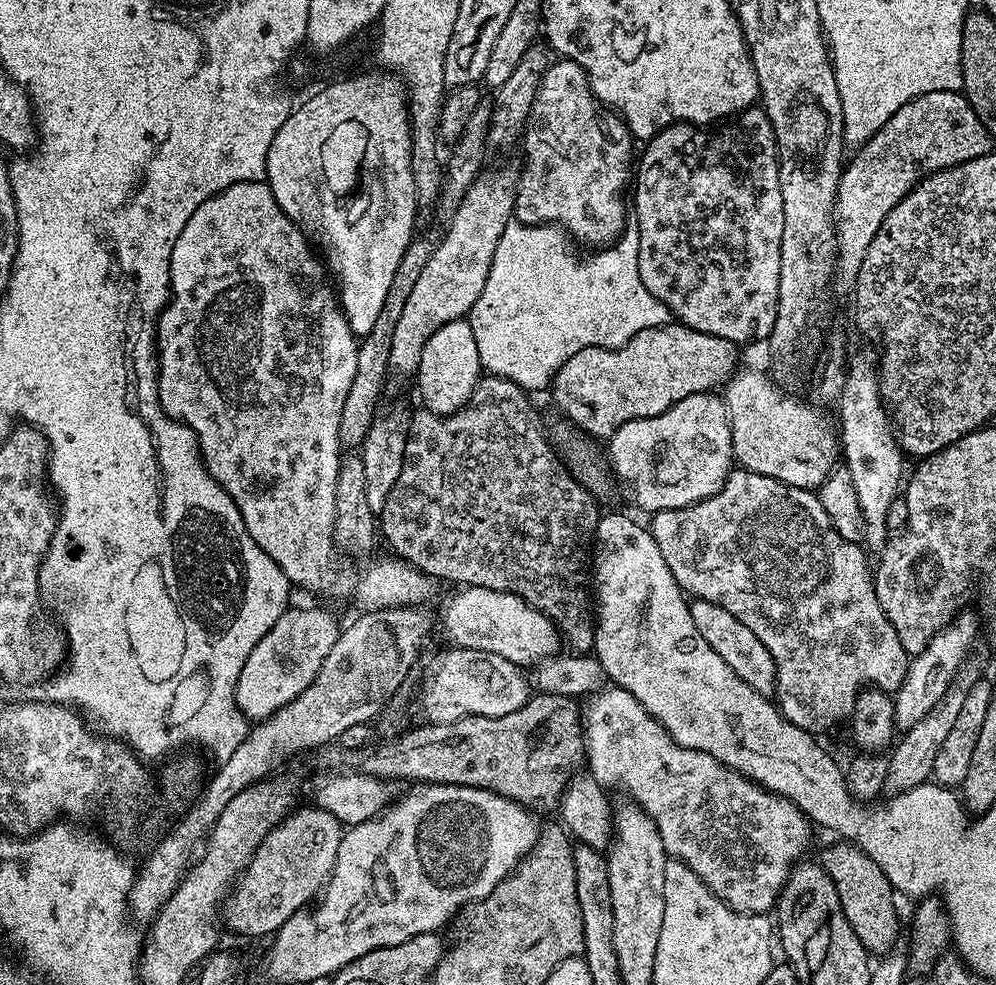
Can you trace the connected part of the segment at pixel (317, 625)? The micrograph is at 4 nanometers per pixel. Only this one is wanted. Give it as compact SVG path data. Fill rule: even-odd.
M295 606L285 609L270 631L263 635L262 641L251 651L242 668L236 683L238 709L250 720L261 720L268 719L278 709L285 708L316 680L339 633L340 625L324 610Z

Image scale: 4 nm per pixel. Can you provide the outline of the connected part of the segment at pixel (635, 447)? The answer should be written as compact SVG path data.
M699 392L684 398L670 410L650 418L634 419L616 428L609 437L606 452L613 472L632 488L632 498L637 506L655 514L666 509L682 509L699 501L712 497L728 480L733 469L732 422L723 397L715 393Z

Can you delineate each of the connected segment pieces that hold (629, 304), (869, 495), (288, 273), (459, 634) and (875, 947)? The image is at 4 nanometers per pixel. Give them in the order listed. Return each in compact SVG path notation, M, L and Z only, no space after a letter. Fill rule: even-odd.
M513 222L502 230L486 286L482 286L478 302L474 302L466 317L470 330L474 330L474 342L478 342L480 367L487 375L501 376L535 394L539 388L551 385L558 369L578 350L620 348L642 330L669 323L666 305L642 286L642 274L638 274L638 230L634 226L625 227L615 244L593 251L589 260L579 260L575 250L568 233L554 224Z
M860 360L850 368L847 369L846 379L839 389L838 436L842 443L842 458L843 461L846 460L844 462L850 478L854 478L854 491L858 493L858 506L862 510L863 543L869 549L872 547L880 550L889 539L886 514L890 514L890 502L894 502L901 495L906 456L901 452L894 435L889 409L882 406L877 365L873 361L871 364L868 360Z
M247 180L246 182L238 182L229 188L223 188L217 196L211 196L206 202L202 202L202 206L198 206L198 210L194 210L194 214L190 214L190 222L186 222L186 226L182 226L182 234L178 234L178 242L174 242L174 250L170 258L170 282L168 287L170 295L168 297L168 305L163 308L156 322L156 381L158 382L158 394L160 395L160 405L164 407L164 412L172 419L183 421L192 433L195 434L197 442L200 443L200 455L204 457L204 467L207 468L209 474L214 477L224 487L226 494L230 494L230 498L238 506L240 511L240 519L246 522L246 530L250 530L250 536L254 538L254 542L263 552L270 554L270 558L274 558L274 562L278 562L278 566L282 570L282 574L286 574L289 585L305 588L308 592L328 592L340 580L340 560L338 555L338 547L334 541L335 538L335 490L336 483L339 478L340 461L342 457L342 445L339 438L339 423L342 419L342 408L345 405L346 394L350 391L350 384L354 379L355 366L358 359L358 338L350 330L350 322L344 317L344 310L340 306L338 293L330 283L329 273L326 271L325 265L322 263L321 257L314 251L313 245L310 243L309 237L301 232L300 228L287 216L278 206L278 202L274 198L274 194L269 190L267 183L259 180Z
M465 587L457 596L448 600L444 608L444 632L448 635L448 644L458 648L469 648L478 652L498 654L510 662L521 666L531 665L548 657L554 657L561 651L562 637L560 629L554 621L545 614L539 612L534 606L530 606L521 596L515 596L512 592L495 592L489 588Z
M836 842L818 857L819 863L827 876L836 884L846 922L858 934L869 954L881 958L897 947L896 939L900 936L900 920L896 917L896 900L892 884L886 878L882 866L874 862L867 854L851 842Z

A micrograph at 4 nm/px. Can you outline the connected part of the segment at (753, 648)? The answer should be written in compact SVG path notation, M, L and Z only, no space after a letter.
M693 599L688 609L694 618L694 626L698 626L698 634L702 634L706 642L710 642L710 647L721 656L722 662L726 662L726 666L730 666L730 670L734 670L734 674L738 674L738 678L746 682L746 686L758 690L758 694L771 697L776 687L776 663L770 650L762 646L758 634L742 626L742 622L734 618L734 614L722 610L722 606L714 602Z

